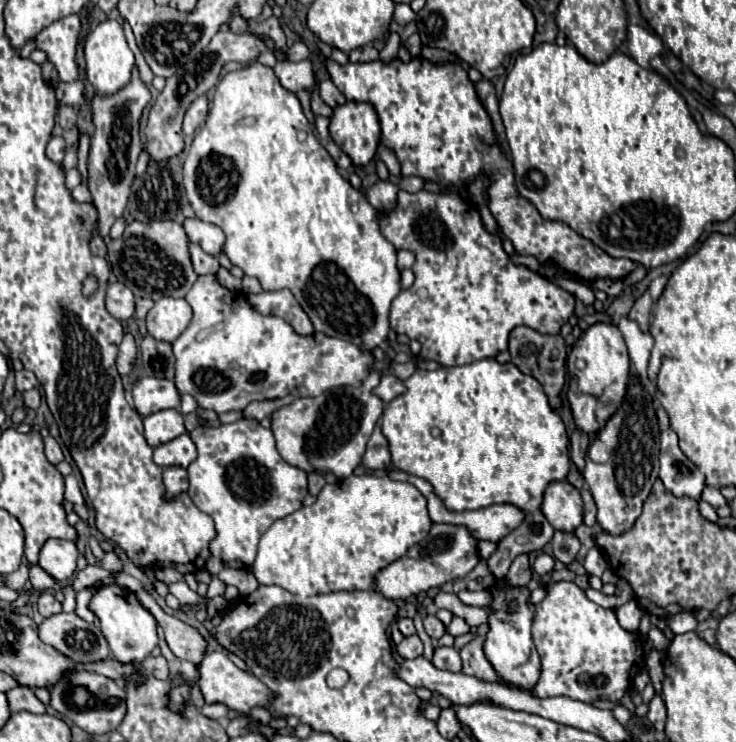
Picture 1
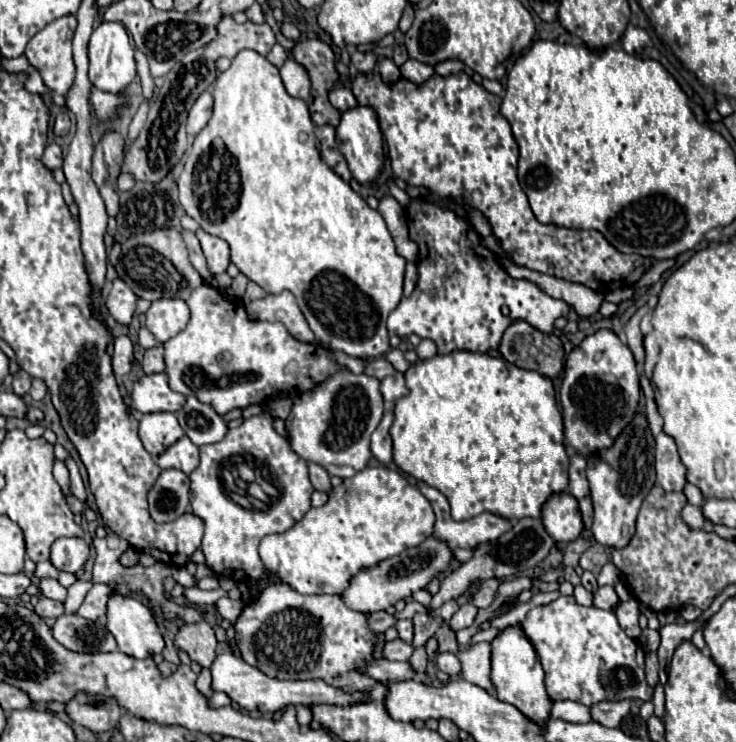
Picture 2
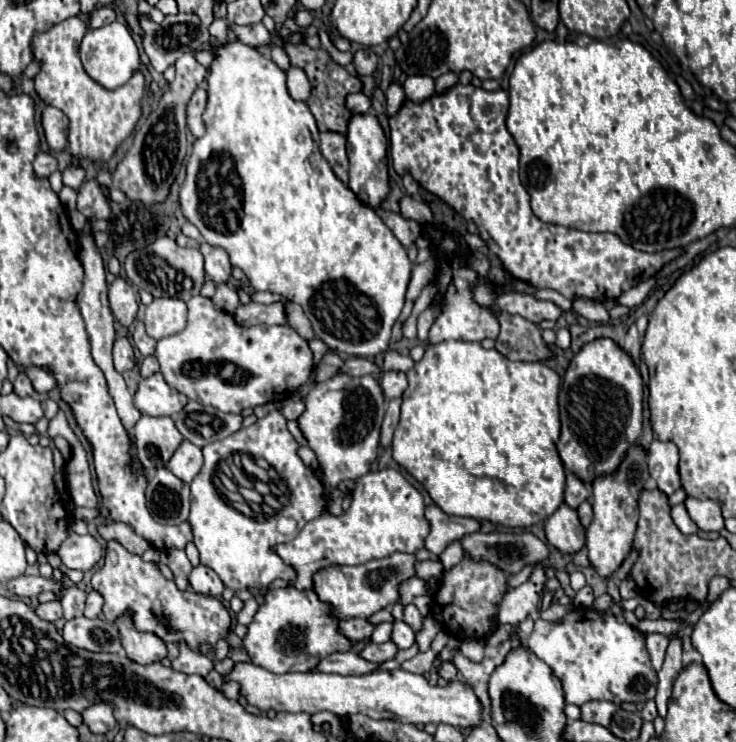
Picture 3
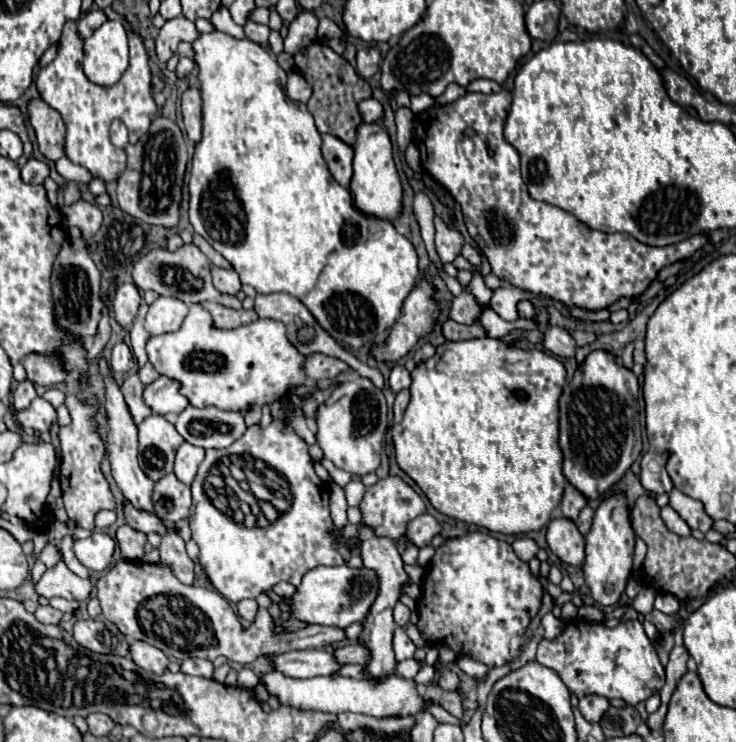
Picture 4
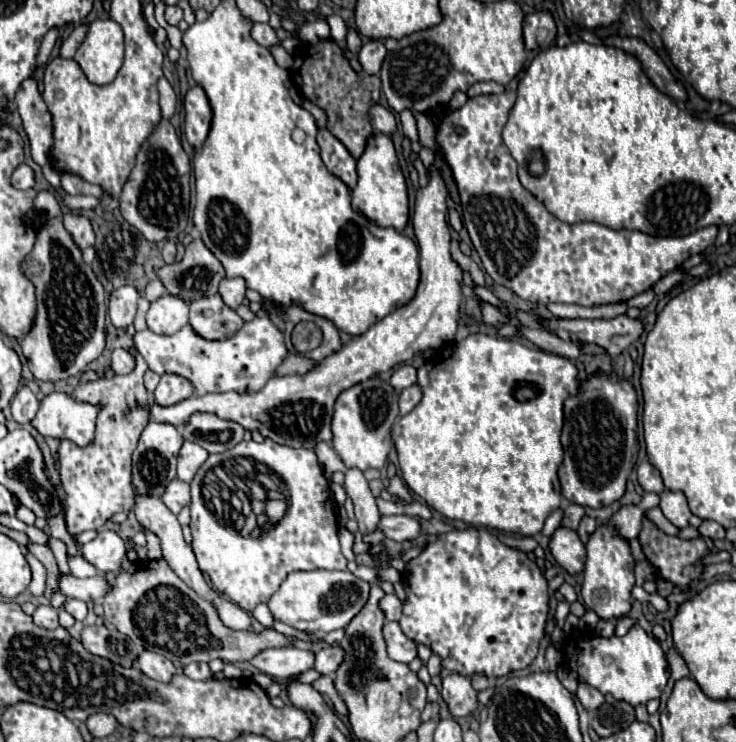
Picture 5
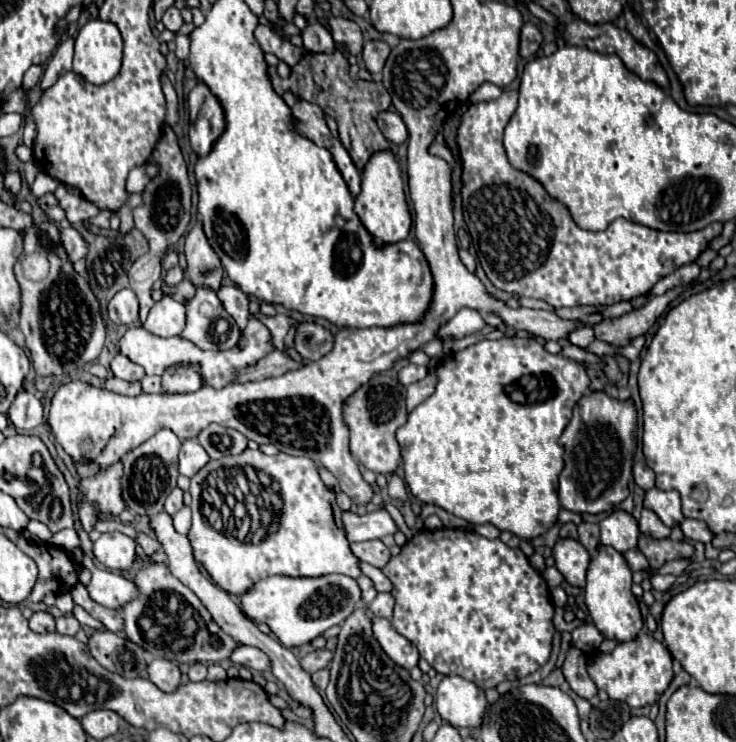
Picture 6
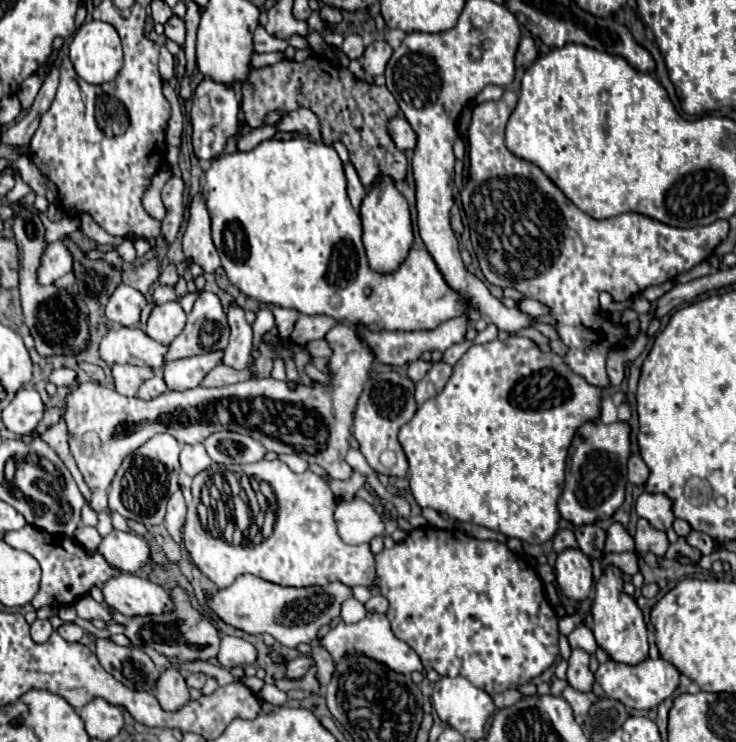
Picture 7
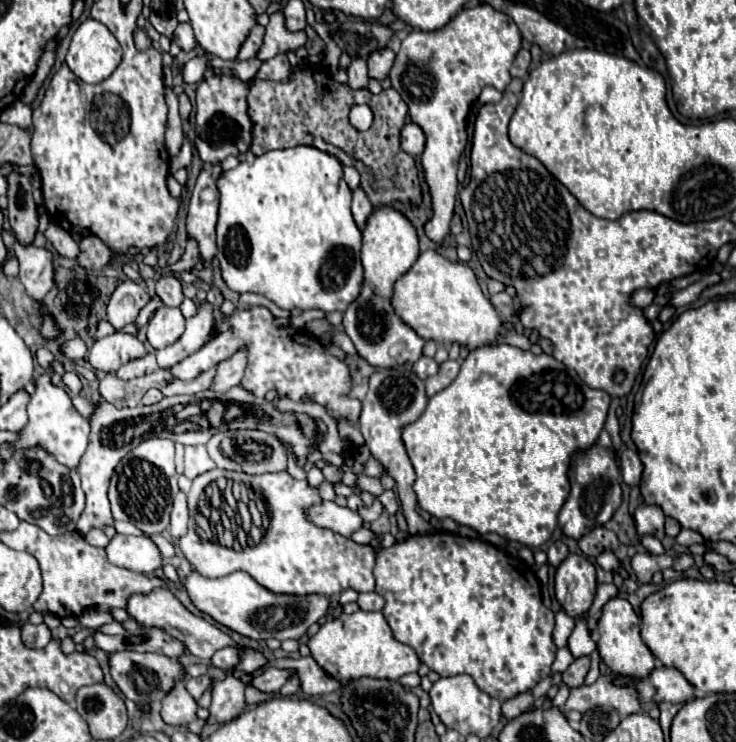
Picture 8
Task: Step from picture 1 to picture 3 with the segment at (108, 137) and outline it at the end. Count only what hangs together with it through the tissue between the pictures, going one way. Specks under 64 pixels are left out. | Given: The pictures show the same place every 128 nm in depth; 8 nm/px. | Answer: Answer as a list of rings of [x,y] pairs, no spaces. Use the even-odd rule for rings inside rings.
[[[96,178],[88,180],[82,190],[78,192],[78,210],[90,218],[90,220],[98,220],[98,218],[108,218],[110,216],[110,200],[104,194],[102,186],[96,182]]]

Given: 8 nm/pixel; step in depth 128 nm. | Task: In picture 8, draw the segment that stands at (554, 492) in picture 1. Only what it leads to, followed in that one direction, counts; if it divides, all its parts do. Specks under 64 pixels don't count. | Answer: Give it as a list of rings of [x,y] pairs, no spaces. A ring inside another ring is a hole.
[[[570,554],[556,568],[556,600],[570,616],[582,616],[596,594],[594,566],[580,554]]]

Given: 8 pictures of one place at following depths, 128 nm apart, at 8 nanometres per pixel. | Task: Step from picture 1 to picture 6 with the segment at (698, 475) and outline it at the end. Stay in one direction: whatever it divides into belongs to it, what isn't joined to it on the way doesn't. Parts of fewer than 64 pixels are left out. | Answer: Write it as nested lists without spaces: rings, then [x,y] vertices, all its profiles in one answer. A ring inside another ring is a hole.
[[[636,462],[634,468],[632,468],[632,472],[634,472],[636,484],[638,484],[642,490],[654,488],[654,472],[652,472],[652,468],[648,468],[646,462]]]

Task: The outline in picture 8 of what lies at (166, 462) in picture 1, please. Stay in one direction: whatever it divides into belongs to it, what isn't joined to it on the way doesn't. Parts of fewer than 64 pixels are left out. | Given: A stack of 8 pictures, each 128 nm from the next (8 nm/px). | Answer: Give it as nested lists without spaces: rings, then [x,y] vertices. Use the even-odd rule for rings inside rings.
[[[186,446],[184,450],[184,474],[192,480],[198,474],[204,474],[208,470],[216,468],[212,458],[206,452],[206,446]]]

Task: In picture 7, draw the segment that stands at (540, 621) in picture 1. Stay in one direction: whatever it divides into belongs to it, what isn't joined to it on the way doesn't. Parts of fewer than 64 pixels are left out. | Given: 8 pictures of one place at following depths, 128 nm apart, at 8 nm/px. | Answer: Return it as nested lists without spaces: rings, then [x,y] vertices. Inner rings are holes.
[[[646,658],[636,666],[608,660],[608,662],[600,664],[600,668],[594,674],[596,682],[602,686],[602,690],[606,692],[608,698],[616,698],[624,706],[636,708],[636,710],[650,710],[650,708],[658,706],[662,700],[666,700],[676,690],[678,676],[680,676],[678,670],[662,658]]]

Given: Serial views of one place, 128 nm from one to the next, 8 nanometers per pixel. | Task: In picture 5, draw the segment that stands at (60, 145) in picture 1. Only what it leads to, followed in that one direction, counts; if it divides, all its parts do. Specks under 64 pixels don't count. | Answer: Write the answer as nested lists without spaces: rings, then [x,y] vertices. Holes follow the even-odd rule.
[[[20,164],[12,174],[12,186],[18,190],[28,190],[34,186],[34,170],[28,164]]]

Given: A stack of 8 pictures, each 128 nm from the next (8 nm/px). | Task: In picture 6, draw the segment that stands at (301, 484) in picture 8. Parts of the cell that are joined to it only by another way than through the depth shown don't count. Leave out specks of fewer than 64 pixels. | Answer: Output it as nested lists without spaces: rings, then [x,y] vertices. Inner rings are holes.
[[[246,448],[240,456],[232,456],[232,464],[246,466],[250,464],[256,470],[266,472],[280,484],[282,496],[282,516],[278,530],[266,536],[260,544],[240,542],[234,536],[226,536],[224,532],[214,530],[208,520],[202,516],[200,493],[204,480],[210,473],[210,461],[191,478],[190,494],[192,494],[192,525],[188,540],[194,548],[194,558],[198,564],[206,568],[210,578],[234,598],[240,598],[252,584],[258,580],[284,574],[284,576],[324,576],[324,574],[346,574],[350,578],[358,578],[362,572],[358,568],[358,558],[350,552],[348,540],[342,526],[342,510],[336,504],[334,492],[320,480],[318,468],[308,458],[288,456],[284,452],[276,456],[266,456],[260,450]]]

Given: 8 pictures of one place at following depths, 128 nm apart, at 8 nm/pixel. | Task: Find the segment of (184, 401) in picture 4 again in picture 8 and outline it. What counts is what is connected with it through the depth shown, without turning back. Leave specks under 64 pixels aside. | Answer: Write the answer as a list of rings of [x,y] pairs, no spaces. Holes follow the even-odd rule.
[[[252,306],[244,310],[236,310],[230,316],[230,328],[218,332],[208,344],[204,344],[198,352],[192,356],[184,358],[176,366],[170,368],[170,372],[180,378],[180,380],[194,380],[200,376],[200,372],[210,370],[212,366],[220,364],[228,356],[232,356],[236,350],[242,346],[248,348],[248,366],[246,366],[246,376],[242,384],[246,390],[254,392],[256,396],[266,396],[268,390],[276,388],[280,394],[288,396],[290,400],[300,402],[302,396],[308,396],[310,400],[322,404],[332,418],[346,416],[352,422],[358,420],[360,416],[360,400],[348,398],[350,390],[350,370],[346,368],[344,362],[338,358],[330,356],[324,352],[324,346],[310,334],[306,332],[294,332],[290,326],[286,328],[274,328],[272,324],[274,316],[262,308],[262,306]]]

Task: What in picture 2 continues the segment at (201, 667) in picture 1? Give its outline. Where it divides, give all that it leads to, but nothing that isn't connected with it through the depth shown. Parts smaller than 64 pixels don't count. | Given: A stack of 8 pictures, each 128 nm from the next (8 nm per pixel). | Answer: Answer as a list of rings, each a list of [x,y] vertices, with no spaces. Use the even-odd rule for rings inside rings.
[[[224,652],[220,656],[216,656],[216,660],[212,662],[210,668],[212,674],[212,690],[214,692],[224,692],[232,698],[232,702],[240,704],[240,708],[248,710],[248,712],[260,712],[260,714],[268,714],[274,712],[282,706],[294,706],[294,704],[302,704],[302,706],[310,706],[310,704],[354,704],[354,702],[362,702],[366,700],[364,692],[344,692],[340,688],[332,688],[328,686],[324,680],[296,680],[296,682],[284,682],[284,680],[276,680],[276,678],[268,678],[266,674],[262,674],[258,668],[246,664],[242,658],[234,656],[232,652]]]

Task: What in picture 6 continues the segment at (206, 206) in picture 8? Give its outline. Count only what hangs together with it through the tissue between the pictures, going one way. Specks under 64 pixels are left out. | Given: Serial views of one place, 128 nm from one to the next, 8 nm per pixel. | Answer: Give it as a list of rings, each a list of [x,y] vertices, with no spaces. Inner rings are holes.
[[[194,226],[188,232],[184,254],[186,254],[184,278],[188,278],[196,288],[218,290],[222,284],[224,268],[216,252],[210,248],[202,226]]]

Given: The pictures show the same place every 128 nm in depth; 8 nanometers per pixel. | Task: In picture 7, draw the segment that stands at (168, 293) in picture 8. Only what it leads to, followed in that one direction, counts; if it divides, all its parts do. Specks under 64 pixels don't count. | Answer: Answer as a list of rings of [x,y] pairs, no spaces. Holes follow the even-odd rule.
[[[168,264],[162,272],[160,272],[160,278],[158,278],[158,284],[176,284],[178,282],[178,270],[176,270],[176,264]]]

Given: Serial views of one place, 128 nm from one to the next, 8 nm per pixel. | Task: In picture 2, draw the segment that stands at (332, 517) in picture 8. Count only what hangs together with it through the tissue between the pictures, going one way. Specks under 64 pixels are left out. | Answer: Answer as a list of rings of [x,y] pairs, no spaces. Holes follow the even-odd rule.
[[[418,482],[418,490],[430,500],[434,514],[436,514],[436,526],[434,526],[434,538],[442,538],[448,542],[450,548],[474,548],[476,544],[496,540],[508,528],[512,528],[510,520],[504,520],[502,516],[496,516],[492,512],[482,512],[480,516],[474,516],[464,522],[456,522],[450,518],[450,506],[448,500],[432,486]]]

